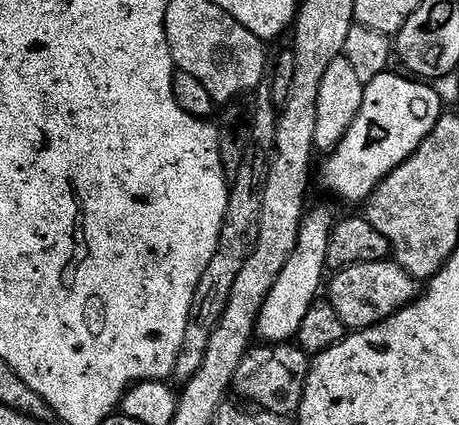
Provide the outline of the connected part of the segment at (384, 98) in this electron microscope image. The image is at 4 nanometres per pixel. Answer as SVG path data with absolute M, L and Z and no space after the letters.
M383 72L366 85L358 118L354 118L342 142L325 159L329 160L324 169L319 169L318 176L324 179L325 186L348 204L367 201L393 170L415 154L441 118L440 96L431 83L407 75L395 76L394 72Z

